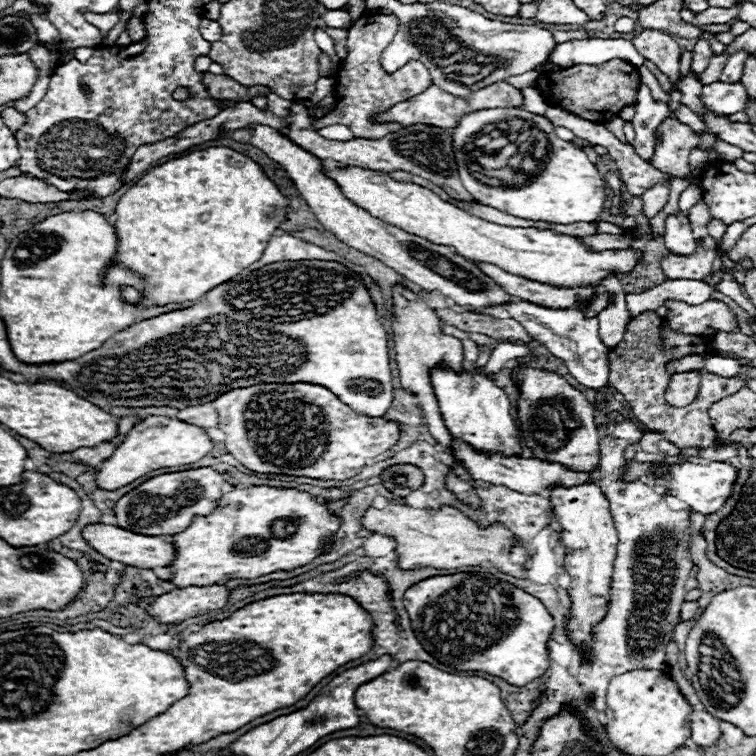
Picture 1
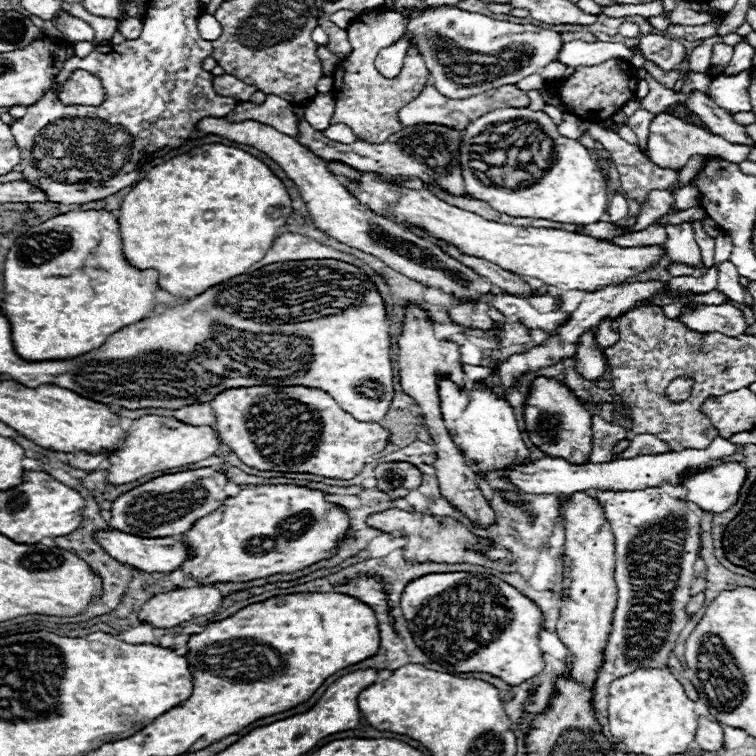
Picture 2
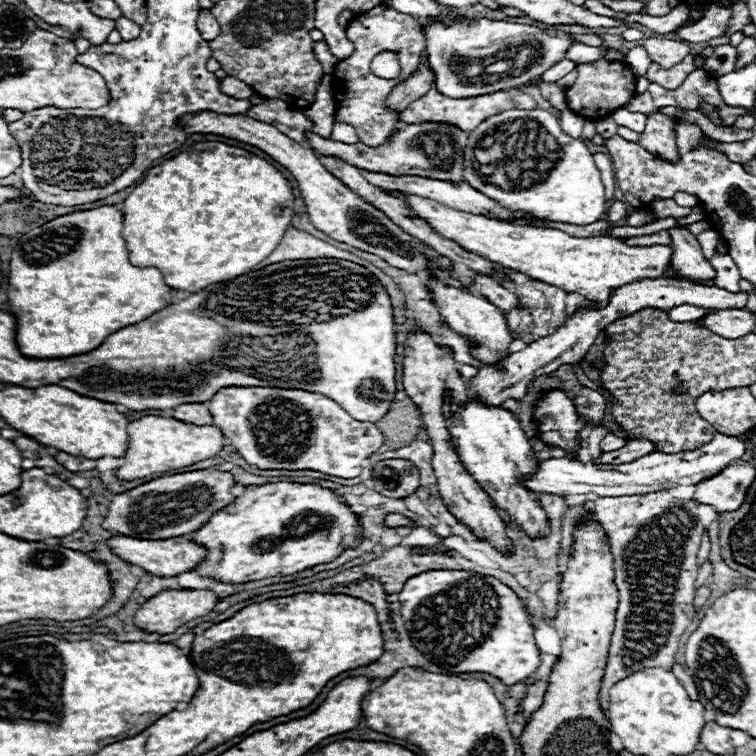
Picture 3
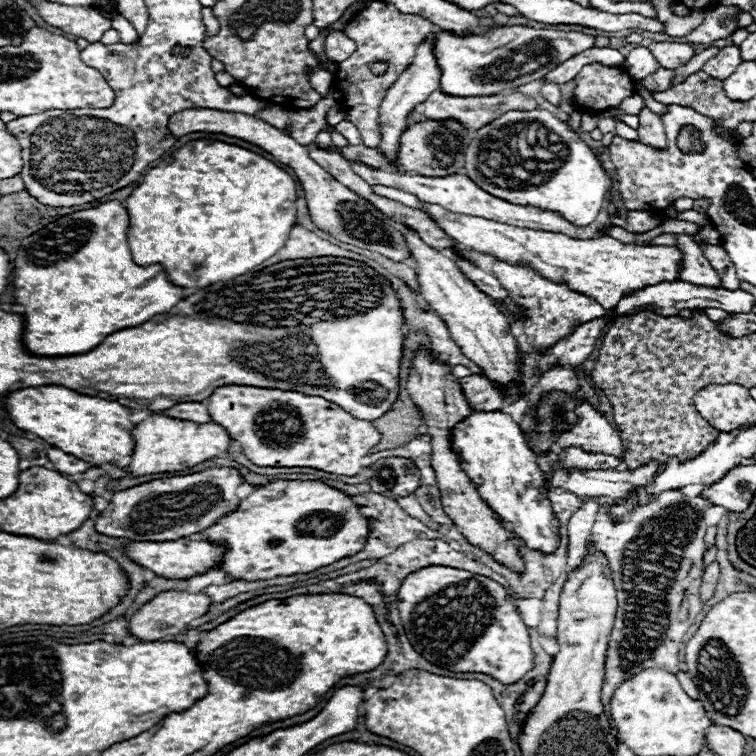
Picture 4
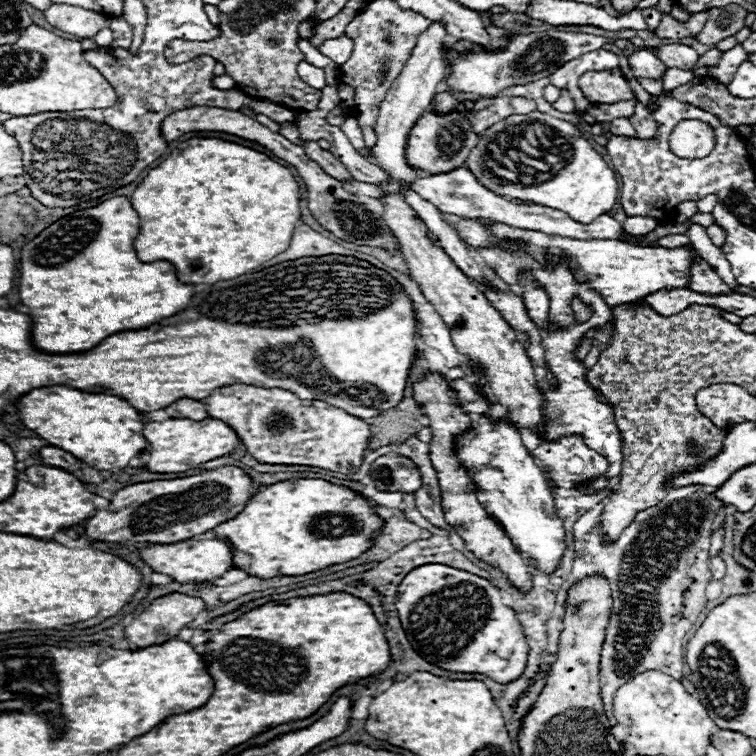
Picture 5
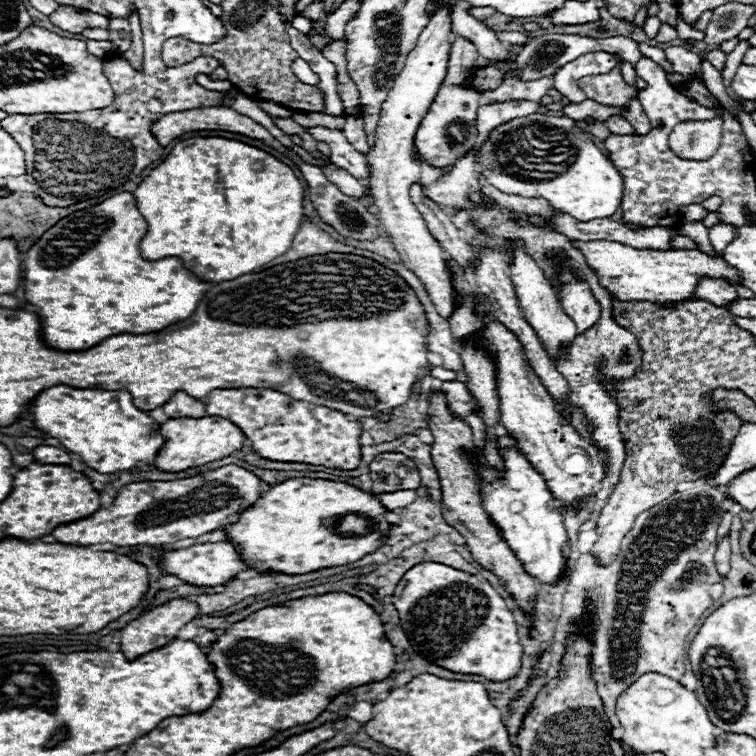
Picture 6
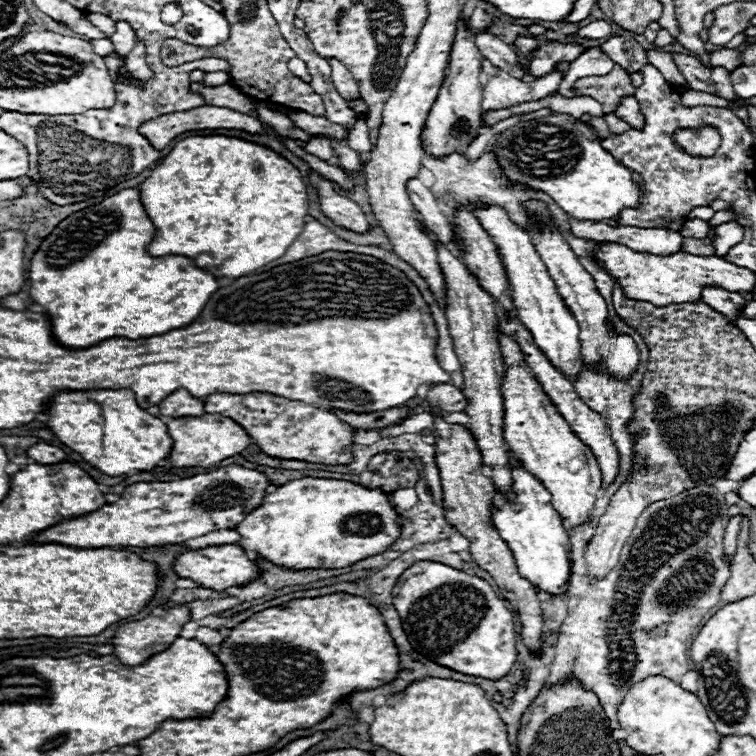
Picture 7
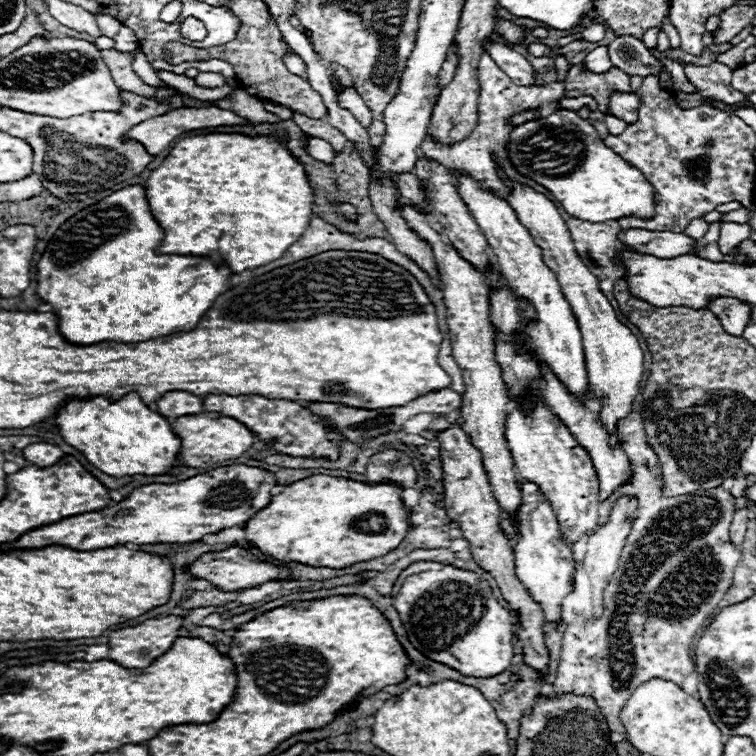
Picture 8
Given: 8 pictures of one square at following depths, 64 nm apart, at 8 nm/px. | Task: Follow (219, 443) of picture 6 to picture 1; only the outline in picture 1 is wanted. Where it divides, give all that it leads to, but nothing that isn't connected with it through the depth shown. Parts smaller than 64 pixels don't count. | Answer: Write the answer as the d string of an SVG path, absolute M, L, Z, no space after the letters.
M146 416L140 420L140 424L132 428L132 432L128 432L124 442L116 448L116 452L102 462L100 474L98 474L98 486L102 490L116 490L152 470L198 462L200 458L210 454L212 448L214 448L214 442L208 438L206 430L200 426L186 424L166 416Z

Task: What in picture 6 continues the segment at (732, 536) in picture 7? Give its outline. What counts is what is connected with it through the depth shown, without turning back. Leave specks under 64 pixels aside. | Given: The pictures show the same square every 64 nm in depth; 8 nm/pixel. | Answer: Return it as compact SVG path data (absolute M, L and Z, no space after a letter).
M726 536L726 538L722 540L722 544L718 546L718 552L716 552L716 564L718 564L720 574L726 574L726 572L728 572L728 568L730 568L730 554L732 554L730 536Z

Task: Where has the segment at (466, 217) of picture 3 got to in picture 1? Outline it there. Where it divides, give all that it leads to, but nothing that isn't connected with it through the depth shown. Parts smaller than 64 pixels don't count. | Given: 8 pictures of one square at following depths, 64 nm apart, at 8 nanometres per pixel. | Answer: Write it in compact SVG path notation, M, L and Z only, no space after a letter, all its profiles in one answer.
M338 166L332 170L324 168L324 172L340 184L348 200L360 208L366 208L368 214L380 220L388 220L388 224L396 224L398 228L404 228L416 236L424 236L426 240L432 240L432 244L454 246L454 250L460 252L460 256L468 256L468 260L492 262L506 272L516 272L528 280L542 284L556 284L558 288L600 284L610 274L632 272L642 258L642 252L638 250L592 252L578 236L556 234L542 228L514 228L482 220L440 200L440 196L436 196L432 190L412 182L396 182L386 172L364 170L356 166Z

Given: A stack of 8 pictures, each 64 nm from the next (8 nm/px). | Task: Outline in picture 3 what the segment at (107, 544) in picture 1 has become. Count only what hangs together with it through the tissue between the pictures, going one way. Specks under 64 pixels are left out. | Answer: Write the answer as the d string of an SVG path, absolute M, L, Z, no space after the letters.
M112 536L108 540L108 546L112 548L112 552L116 552L126 562L140 566L154 576L178 576L178 574L190 572L198 566L200 560L206 558L206 548L192 540L186 540L184 536L168 538L168 540L138 540L130 536Z

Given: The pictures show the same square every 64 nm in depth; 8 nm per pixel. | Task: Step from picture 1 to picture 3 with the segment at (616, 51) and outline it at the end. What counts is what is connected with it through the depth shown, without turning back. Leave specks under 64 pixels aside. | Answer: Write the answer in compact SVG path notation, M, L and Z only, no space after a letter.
M574 44L570 46L566 58L568 60L574 60L576 64L586 64L586 62L596 62L596 60L602 60L604 56L604 46L586 46L586 44Z

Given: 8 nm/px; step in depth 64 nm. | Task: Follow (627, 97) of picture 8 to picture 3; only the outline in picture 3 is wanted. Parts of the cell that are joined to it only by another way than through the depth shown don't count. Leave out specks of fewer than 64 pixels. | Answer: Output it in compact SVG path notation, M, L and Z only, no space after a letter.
M648 114L644 132L638 140L648 152L664 160L676 160L676 140L672 134L672 118L664 114Z

